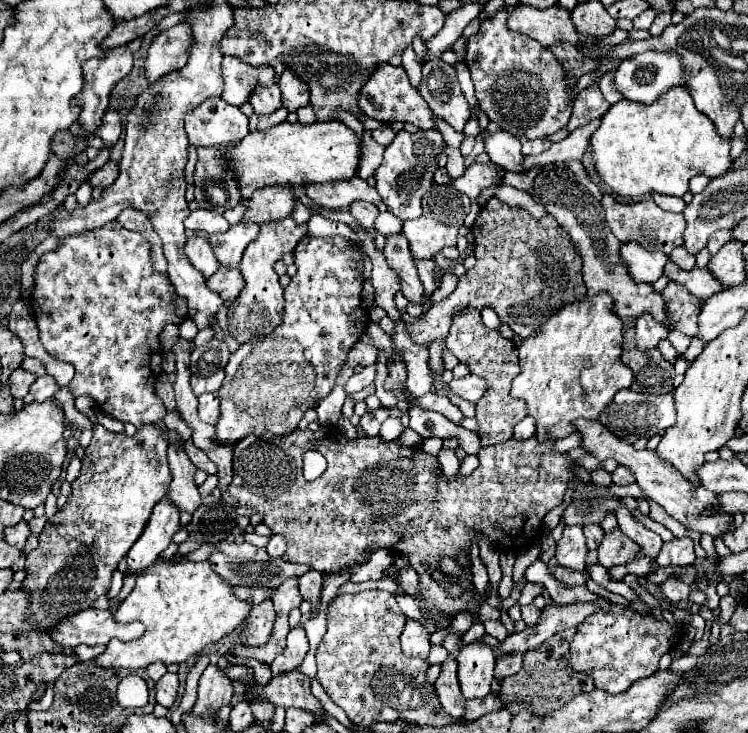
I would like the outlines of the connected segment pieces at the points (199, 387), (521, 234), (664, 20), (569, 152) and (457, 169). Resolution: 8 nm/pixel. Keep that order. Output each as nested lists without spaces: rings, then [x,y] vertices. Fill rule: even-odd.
[[[212,338],[204,346],[194,348],[190,356],[192,390],[196,396],[204,392],[216,392],[224,380],[224,364],[228,364],[230,350],[226,342]]]
[[[490,198],[480,210],[472,234],[476,238],[474,256],[476,266],[468,270],[460,280],[456,290],[434,304],[426,314],[414,324],[408,324],[408,334],[412,342],[420,346],[430,346],[434,340],[444,340],[452,316],[460,310],[472,308],[492,308],[498,312],[502,324],[510,326],[520,338],[528,338],[562,306],[586,298],[586,286],[582,280],[582,258],[570,238],[570,234],[556,222],[554,216],[534,218],[522,208],[508,206],[498,198]]]
[[[658,12],[658,16],[656,16],[656,20],[652,22],[652,26],[650,26],[650,34],[652,36],[658,36],[658,34],[662,34],[662,30],[670,24],[670,16],[672,16],[672,12]]]
[[[592,120],[582,128],[576,128],[574,132],[570,132],[570,136],[562,142],[552,144],[546,152],[536,154],[536,156],[526,156],[524,158],[524,172],[528,172],[534,166],[546,166],[546,164],[554,164],[554,162],[566,162],[566,160],[580,160],[588,148],[590,148],[590,136],[594,134],[594,130],[600,126],[600,120]]]
[[[444,144],[444,152],[446,152],[446,156],[448,156],[448,164],[446,164],[448,174],[450,174],[454,180],[460,178],[460,176],[464,174],[464,170],[466,170],[466,166],[464,166],[464,158],[462,158],[460,150],[454,150],[454,148],[450,148],[450,146]]]

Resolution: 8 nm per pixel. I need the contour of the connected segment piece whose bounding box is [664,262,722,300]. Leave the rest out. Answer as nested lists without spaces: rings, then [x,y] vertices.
[[[668,262],[664,274],[670,276],[672,282],[686,286],[690,290],[690,294],[694,294],[702,300],[706,300],[722,290],[722,284],[718,282],[718,278],[714,278],[714,274],[708,268],[694,266],[692,270],[682,270],[682,268],[674,266],[672,262]]]

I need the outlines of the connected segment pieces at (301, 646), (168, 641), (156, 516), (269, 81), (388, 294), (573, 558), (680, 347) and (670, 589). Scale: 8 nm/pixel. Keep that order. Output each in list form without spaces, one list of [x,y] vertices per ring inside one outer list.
[[[296,626],[288,632],[284,652],[270,664],[272,676],[280,676],[280,674],[288,674],[290,670],[296,670],[296,666],[302,664],[306,652],[308,652],[306,632],[302,626]]]
[[[158,560],[154,568],[144,570],[136,578],[136,586],[130,596],[120,604],[114,620],[134,622],[140,620],[146,630],[132,642],[114,640],[106,650],[94,658],[102,668],[148,668],[154,662],[186,662],[190,656],[198,656],[204,646],[220,640],[238,628],[250,612],[250,602],[240,602],[232,594],[232,586],[222,582],[210,568],[210,562],[170,562]]]
[[[168,498],[158,502],[154,506],[154,512],[150,516],[150,522],[146,524],[146,530],[138,538],[138,542],[128,550],[126,562],[128,562],[128,572],[124,576],[132,576],[148,566],[152,566],[160,554],[168,548],[172,542],[172,536],[180,530],[180,512],[170,504]]]
[[[224,56],[222,60],[224,92],[222,98],[232,106],[242,106],[248,102],[254,90],[264,86],[274,86],[276,72],[272,66],[252,66],[234,56]]]
[[[356,232],[356,236],[364,242],[364,250],[366,250],[366,254],[370,256],[370,260],[374,264],[374,270],[372,270],[372,286],[376,290],[376,294],[374,294],[376,304],[380,308],[384,308],[388,312],[388,316],[396,322],[400,318],[400,312],[394,306],[394,294],[400,290],[400,278],[398,278],[396,270],[392,270],[388,266],[386,256],[376,250],[372,238],[368,238],[364,232]]]
[[[566,526],[556,546],[556,558],[560,566],[584,572],[586,552],[588,548],[586,548],[586,538],[582,534],[582,526]]]
[[[671,333],[668,336],[668,340],[676,349],[678,355],[683,355],[691,343],[690,337],[686,335],[671,335]]]
[[[670,576],[660,588],[662,588],[662,592],[664,592],[670,600],[674,600],[674,602],[678,602],[678,600],[686,600],[688,594],[690,594],[688,584],[684,584],[682,580],[678,580],[678,578],[674,578],[674,576]]]

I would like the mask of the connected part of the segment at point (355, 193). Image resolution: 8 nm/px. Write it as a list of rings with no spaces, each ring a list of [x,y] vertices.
[[[354,176],[352,180],[346,180],[346,182],[306,184],[304,190],[312,202],[316,202],[328,210],[346,208],[350,202],[356,202],[356,200],[368,200],[372,204],[382,202],[376,188],[372,188],[370,184],[366,184],[366,180],[362,180],[358,176]]]

